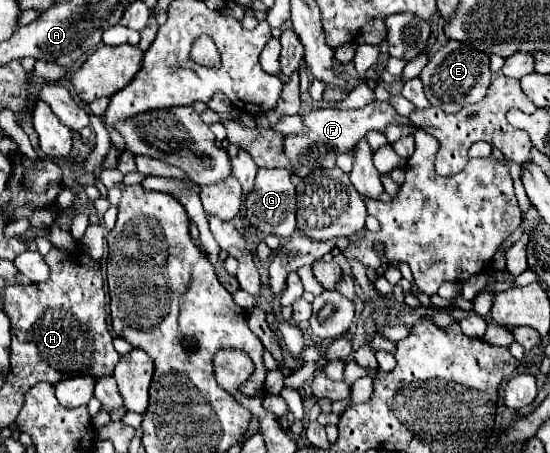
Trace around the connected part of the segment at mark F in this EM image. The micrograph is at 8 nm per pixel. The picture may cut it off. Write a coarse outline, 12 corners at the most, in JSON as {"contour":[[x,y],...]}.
{"contour":[[390,104],[312,110],[286,136],[294,178],[332,170],[370,130],[410,124]]}

